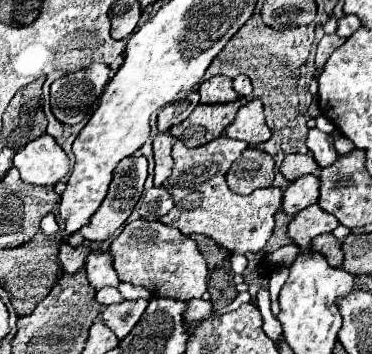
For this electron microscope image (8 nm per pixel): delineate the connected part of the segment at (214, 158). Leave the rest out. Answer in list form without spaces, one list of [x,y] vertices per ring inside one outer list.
[[[220,136],[198,148],[188,148],[176,140],[172,148],[174,170],[162,184],[174,198],[174,208],[162,216],[162,224],[178,228],[182,234],[204,234],[214,238],[220,246],[232,254],[260,252],[274,230],[274,214],[282,204],[280,188],[264,188],[248,196],[234,194],[226,184],[226,172],[232,166],[232,158],[238,158],[246,150],[246,142]]]

